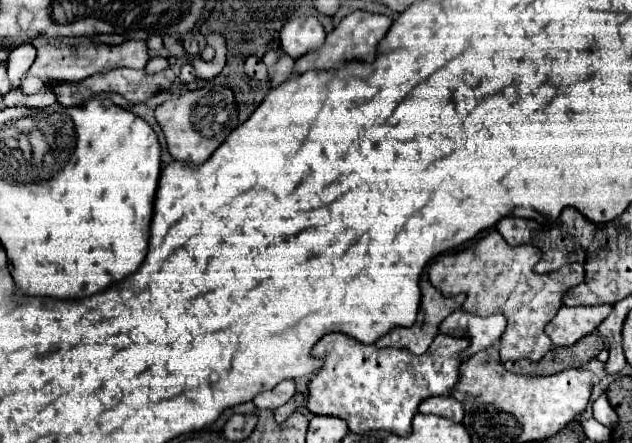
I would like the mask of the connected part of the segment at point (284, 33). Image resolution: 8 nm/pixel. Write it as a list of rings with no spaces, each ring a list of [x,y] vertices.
[[[296,17],[290,19],[280,31],[280,45],[292,59],[306,55],[320,47],[326,39],[326,33],[316,17]]]

